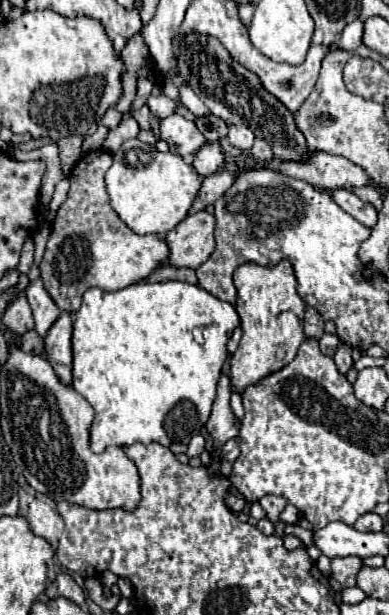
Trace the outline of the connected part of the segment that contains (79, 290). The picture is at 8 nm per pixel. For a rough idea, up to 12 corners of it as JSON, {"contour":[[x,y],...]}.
{"contour":[[111,154],[69,176],[39,264],[75,312],[87,288],[121,290],[169,262],[161,236],[111,208]]}

